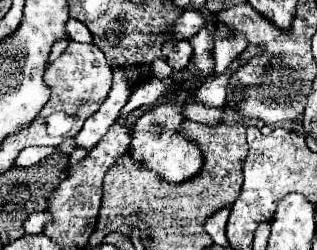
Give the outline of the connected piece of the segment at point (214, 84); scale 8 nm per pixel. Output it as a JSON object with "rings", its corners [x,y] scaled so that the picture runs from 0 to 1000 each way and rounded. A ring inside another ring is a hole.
{"rings":[[[785,184],[748,240],[735,240],[716,280],[703,296],[691,296],[685,312],[672,312],[653,336],[634,336],[634,352],[615,376],[615,408],[640,408],[653,424],[710,424],[710,392],[716,392],[716,336],[722,312],[735,304],[741,280],[754,280],[760,264],[773,264],[773,248],[785,240],[785,224],[811,224],[830,208],[830,184]]]}

